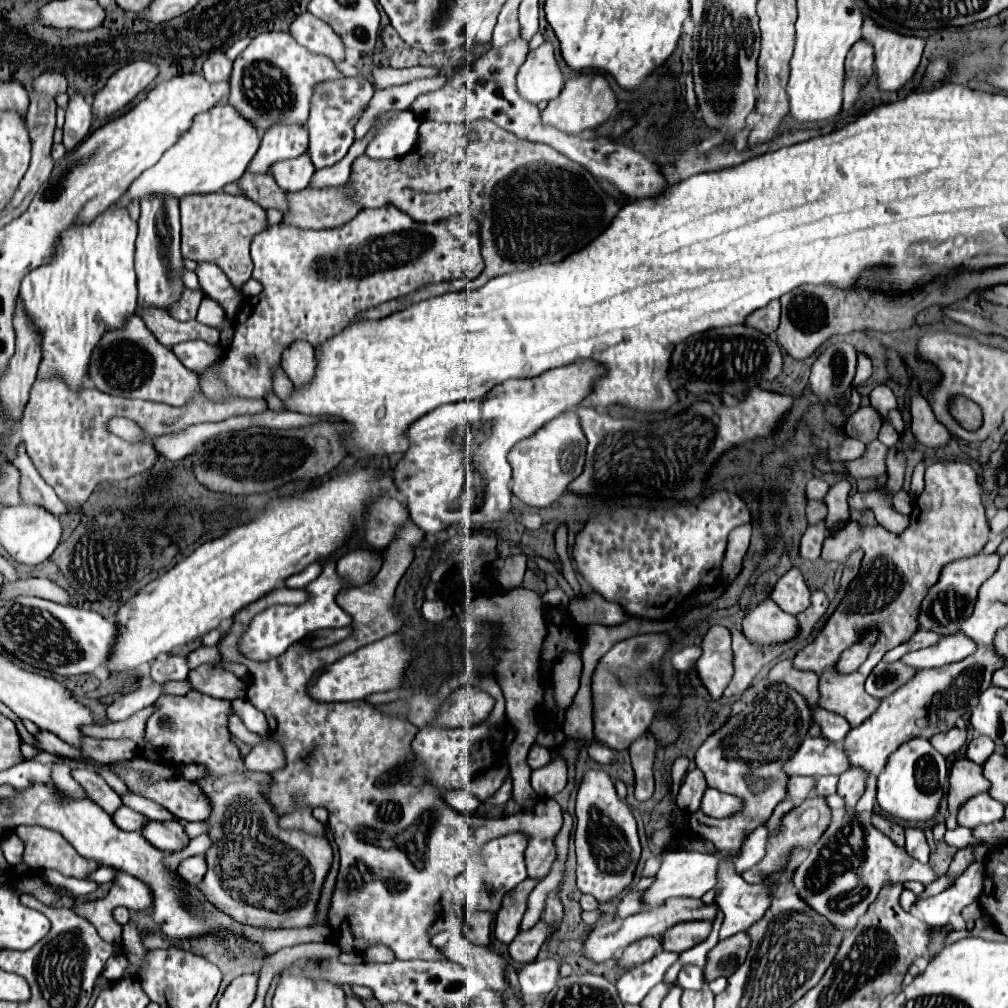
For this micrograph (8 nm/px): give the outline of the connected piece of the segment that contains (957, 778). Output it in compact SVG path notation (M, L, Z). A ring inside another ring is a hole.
M958 758L950 768L950 792L948 792L948 808L950 818L956 820L956 814L966 800L976 794L990 792L990 782L982 776L982 766L974 764L968 758Z

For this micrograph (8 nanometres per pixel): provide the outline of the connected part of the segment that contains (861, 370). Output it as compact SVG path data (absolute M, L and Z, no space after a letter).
M860 354L860 356L858 356L858 372L856 372L856 376L854 376L853 389L850 398L856 394L861 402L861 396L857 391L857 386L864 384L870 376L872 376L872 362L870 362L866 356Z

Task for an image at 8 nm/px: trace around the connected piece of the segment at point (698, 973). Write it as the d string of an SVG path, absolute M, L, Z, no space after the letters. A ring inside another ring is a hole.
M684 966L678 974L678 984L688 990L704 990L706 988L706 980L702 976L702 970L696 966Z

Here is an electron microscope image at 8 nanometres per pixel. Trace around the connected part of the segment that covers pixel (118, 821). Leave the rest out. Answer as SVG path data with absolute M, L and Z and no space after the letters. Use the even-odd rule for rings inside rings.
M122 806L114 814L114 824L126 832L132 832L132 830L138 832L138 828L142 828L142 824L146 824L146 816L142 816L140 812L134 812L132 808Z

